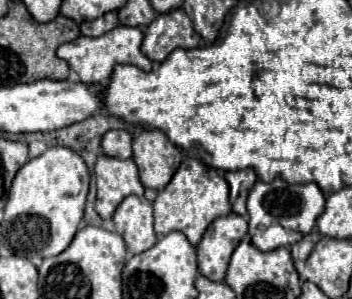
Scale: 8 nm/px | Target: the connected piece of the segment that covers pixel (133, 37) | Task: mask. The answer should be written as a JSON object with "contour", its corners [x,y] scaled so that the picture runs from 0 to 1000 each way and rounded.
{"contour":[[[332,87],[281,127],[224,120],[219,134],[207,134],[196,147],[173,147],[162,161],[162,187],[173,201],[185,201],[196,214],[196,227],[224,247],[230,274],[298,281],[298,274],[310,274],[310,247],[321,247],[321,221],[332,221],[332,214],[372,214],[372,221],[389,221],[412,241],[423,241],[435,227],[429,201],[401,174],[401,134],[406,134],[406,114],[395,94]]]}

